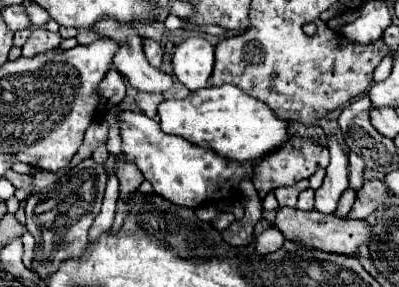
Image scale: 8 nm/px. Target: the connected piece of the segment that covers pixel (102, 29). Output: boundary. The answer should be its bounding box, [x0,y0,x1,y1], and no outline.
[94,18,174,94]

